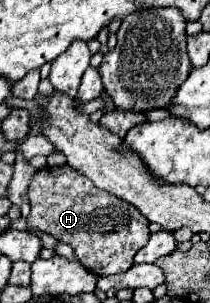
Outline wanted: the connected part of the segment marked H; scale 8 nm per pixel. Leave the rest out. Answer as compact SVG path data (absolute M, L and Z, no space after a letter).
M71 166L37 170L29 184L31 212L27 224L31 230L41 230L69 244L81 264L97 276L119 274L133 266L133 256L147 244L149 222L135 206L99 190L89 178Z

